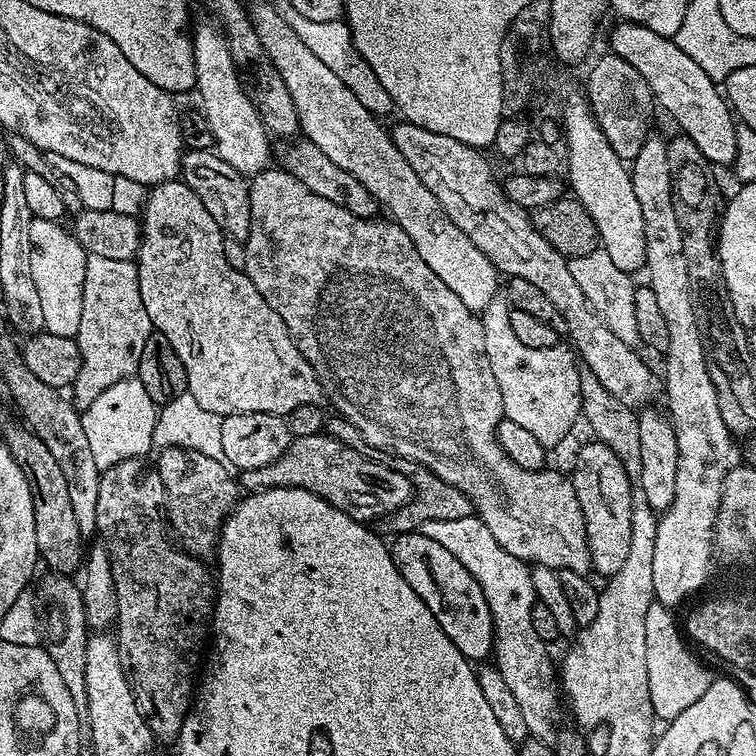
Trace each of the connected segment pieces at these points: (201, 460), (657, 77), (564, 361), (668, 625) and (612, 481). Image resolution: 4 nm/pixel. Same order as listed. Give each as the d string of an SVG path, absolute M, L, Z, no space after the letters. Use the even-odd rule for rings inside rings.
M162 448L159 449L158 455L160 457L154 460L154 464L162 478L166 515L175 539L193 556L197 558L211 557L218 547L220 527L224 525L228 513L236 507L242 496L242 489L237 477L230 471L229 465L214 462L214 458L206 458L206 454L198 454L198 450Z
M620 22L617 25L617 28L612 32L611 55L630 62L630 66L634 66L634 70L638 70L638 74L642 74L642 78L646 78L646 82L652 91L652 99L661 109L665 108L672 115L673 122L680 127L677 129L692 139L694 146L698 146L698 150L702 150L704 157L713 166L721 166L720 164L735 165L738 154L738 134L736 133L738 120L723 91L718 87L717 81L712 80L710 74L706 74L706 70L702 70L702 66L698 66L698 62L694 62L694 58L687 56L676 45L673 37L654 34L654 30L646 30L646 26L641 24Z
M497 294L482 313L482 330L486 334L490 370L494 370L494 378L498 378L498 390L502 390L506 419L518 422L518 426L534 434L545 450L553 450L571 434L576 420L578 424L581 419L582 368L575 351L567 343L556 344L553 348L535 348L532 344L523 344L519 334L512 329L511 315L508 297L504 294Z
M655 602L650 610L646 610L646 674L650 682L652 714L660 722L673 720L682 714L682 710L686 710L686 706L698 702L698 698L706 694L714 679L713 673L708 673L707 666L691 652L693 649L686 643L678 627L678 620L676 624L672 615L663 604Z
M593 439L592 444L584 444L580 448L580 453L576 456L576 465L570 471L570 479L574 490L578 494L578 502L582 506L584 515L584 525L586 526L586 538L590 546L590 558L592 559L593 569L601 572L604 578L611 578L622 570L622 565L626 562L626 557L630 551L630 524L632 514L632 494L634 482L626 474L618 454L610 450L602 441Z

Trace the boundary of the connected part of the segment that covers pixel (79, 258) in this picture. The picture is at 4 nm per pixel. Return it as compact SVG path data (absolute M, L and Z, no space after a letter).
M35 218L30 222L30 270L34 270L34 282L38 286L38 294L42 300L42 306L47 316L46 320L46 331L50 334L58 334L59 336L70 336L75 337L76 331L79 328L79 323L82 317L82 292L83 292L83 278L86 273L86 262L89 253L85 252L84 248L80 243L77 242L75 235L68 233L61 227L62 224L54 220L37 220Z

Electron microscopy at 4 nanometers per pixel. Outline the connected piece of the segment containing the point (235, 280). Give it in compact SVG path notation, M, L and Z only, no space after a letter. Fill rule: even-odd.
M183 179L167 180L147 193L142 207L140 248L134 257L138 288L153 329L170 338L174 354L178 354L182 366L186 366L187 392L197 400L198 406L222 418L239 412L261 412L287 418L290 410L298 406L323 405L324 388L318 374L314 374L314 366L306 362L294 338L290 338L286 322L282 322L270 302L258 294L258 286L250 282L244 271L227 262L223 254L224 238L218 222L210 218L210 210L202 206L198 194L194 194Z

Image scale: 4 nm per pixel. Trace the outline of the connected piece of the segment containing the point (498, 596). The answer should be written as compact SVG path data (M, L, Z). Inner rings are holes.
M473 514L466 518L453 518L447 522L426 522L418 529L426 538L434 538L434 542L439 542L470 574L474 574L474 582L482 586L482 594L486 594L486 606L490 606L492 615L492 625L494 626L494 666L506 678L506 686L510 686L514 698L518 701L518 706L522 709L522 719L526 722L526 730L529 737L534 740L541 740L547 744L552 744L558 735L556 728L556 692L558 696L558 668L554 663L552 665L552 656L548 653L549 645L542 639L538 638L534 630L532 621L532 606L537 603L537 596L534 590L534 582L531 581L532 568L527 563L514 554L506 554L502 546L498 546L498 541L490 530L480 521L480 517Z

